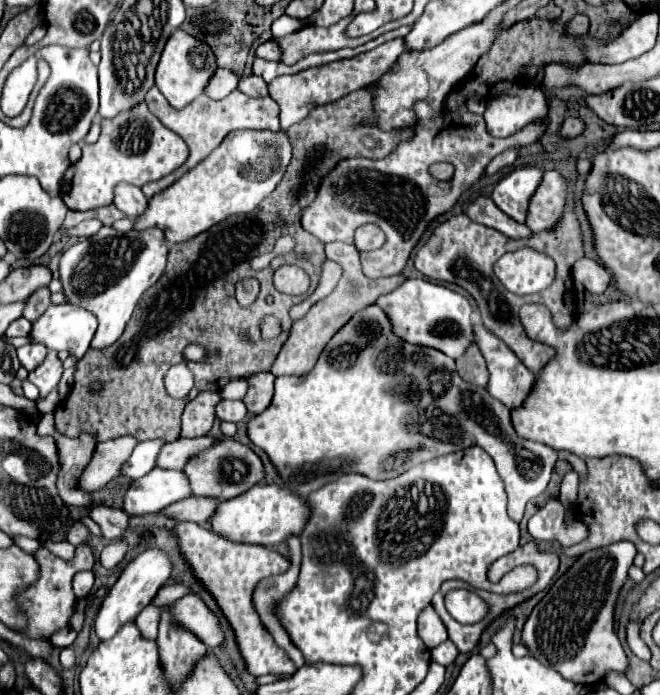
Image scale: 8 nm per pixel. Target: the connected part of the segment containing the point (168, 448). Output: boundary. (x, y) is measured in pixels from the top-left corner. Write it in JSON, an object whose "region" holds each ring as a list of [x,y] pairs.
{"region":[[[199,436],[199,438],[177,438],[175,442],[169,442],[163,446],[163,454],[159,454],[159,464],[161,468],[185,468],[185,464],[197,456],[199,452],[211,448],[213,444],[219,444],[219,438]]]}

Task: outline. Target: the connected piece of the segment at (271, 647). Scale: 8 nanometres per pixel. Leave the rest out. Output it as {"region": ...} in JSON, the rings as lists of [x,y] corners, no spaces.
{"region":[[[181,522],[175,528],[175,532],[179,538],[181,550],[185,554],[185,560],[191,564],[195,576],[205,584],[205,588],[215,596],[223,614],[231,622],[237,642],[239,642],[239,650],[247,662],[249,674],[253,674],[253,676],[263,676],[263,674],[291,676],[291,674],[295,674],[297,672],[295,662],[289,656],[285,656],[287,652],[283,648],[275,646],[273,636],[265,630],[265,626],[261,624],[261,618],[253,606],[253,592],[255,592],[257,584],[263,578],[287,572],[289,560],[267,546],[233,542],[233,540],[213,532],[211,528],[195,524],[195,522]]]}

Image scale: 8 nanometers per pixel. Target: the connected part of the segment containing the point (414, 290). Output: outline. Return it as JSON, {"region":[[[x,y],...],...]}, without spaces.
{"region":[[[407,278],[393,292],[379,296],[377,304],[387,312],[387,316],[391,316],[395,334],[409,344],[437,348],[455,360],[461,358],[471,344],[475,344],[471,322],[473,308],[469,300],[445,286],[431,284],[423,278]]]}

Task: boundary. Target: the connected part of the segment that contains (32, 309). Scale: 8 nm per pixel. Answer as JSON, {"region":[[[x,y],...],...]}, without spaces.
{"region":[[[39,288],[39,292],[31,294],[29,300],[27,300],[25,318],[29,322],[35,322],[49,306],[51,306],[51,292],[49,292],[49,288]]]}

